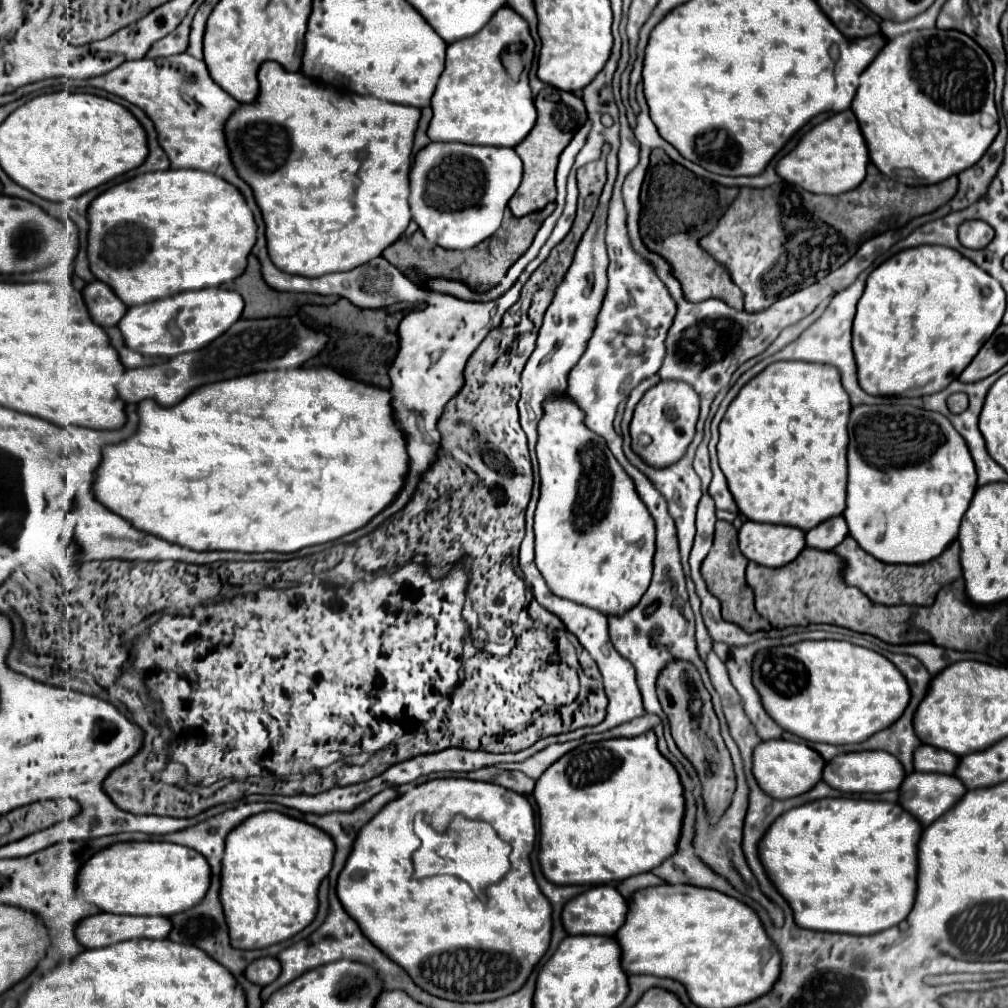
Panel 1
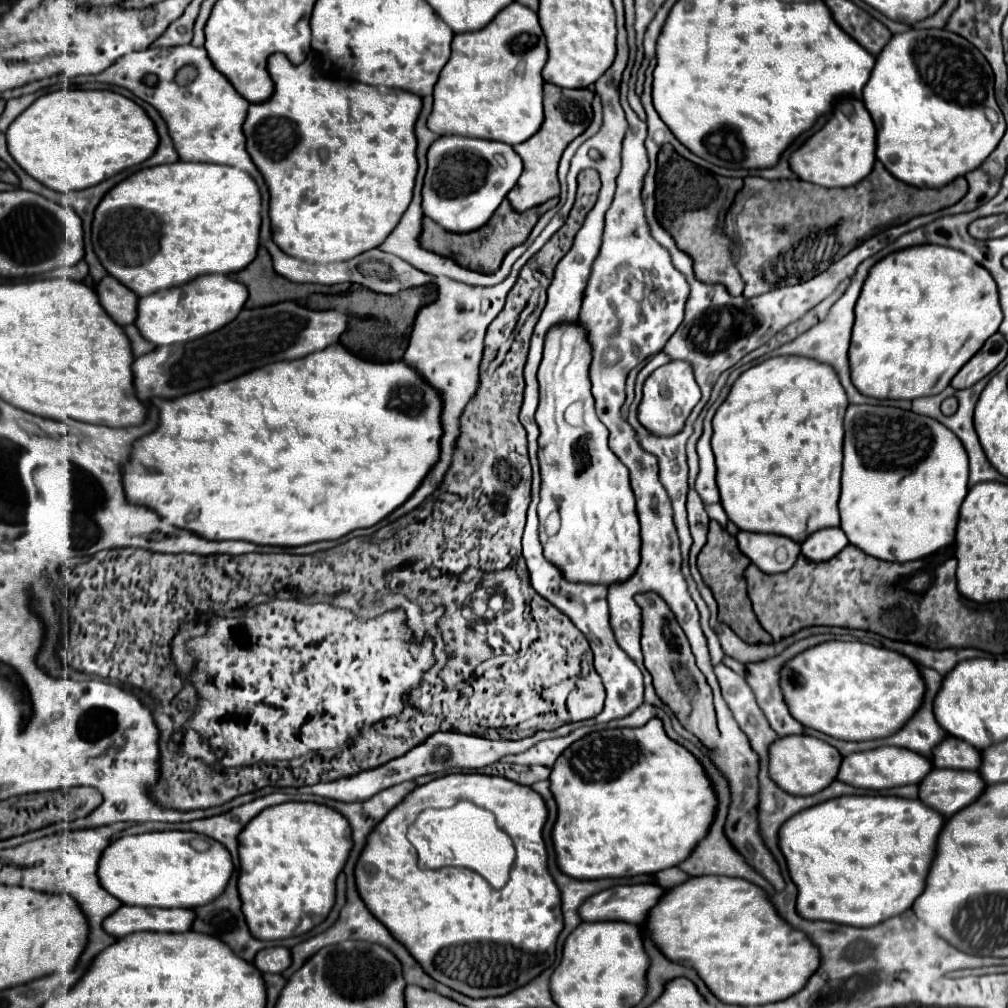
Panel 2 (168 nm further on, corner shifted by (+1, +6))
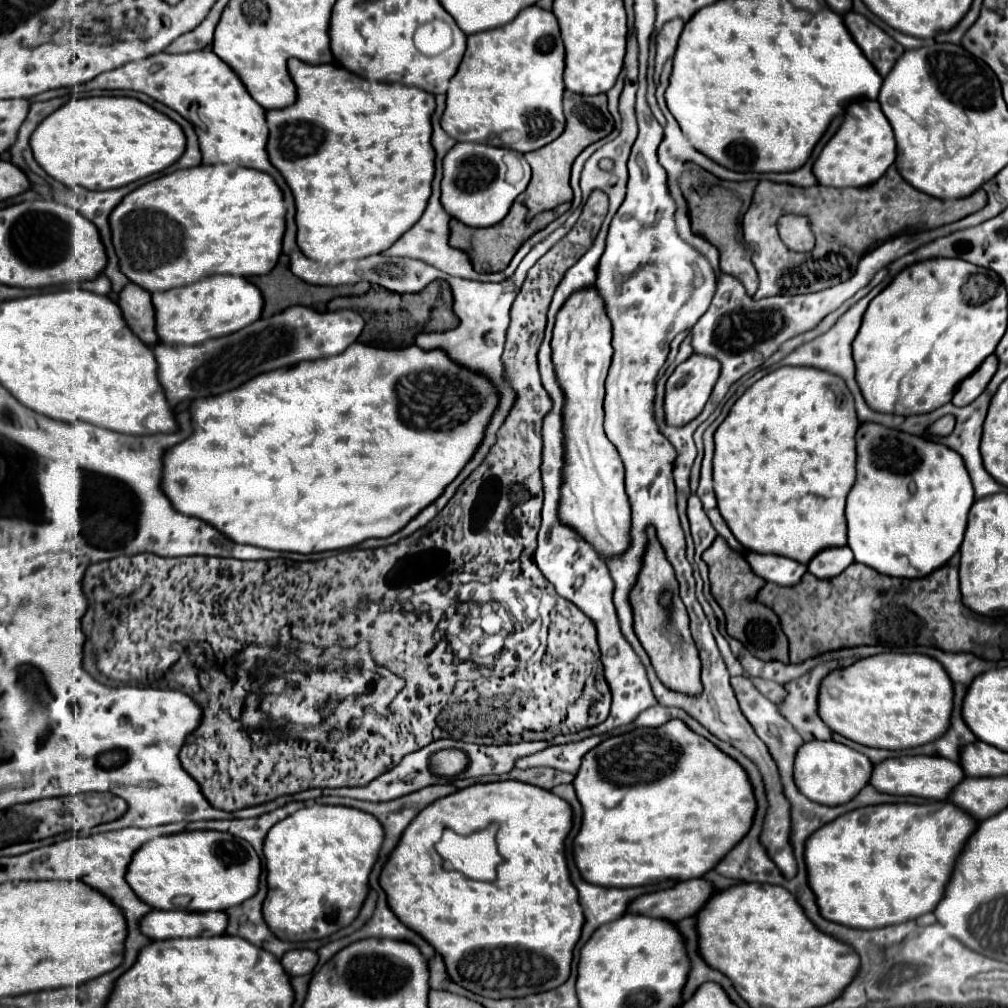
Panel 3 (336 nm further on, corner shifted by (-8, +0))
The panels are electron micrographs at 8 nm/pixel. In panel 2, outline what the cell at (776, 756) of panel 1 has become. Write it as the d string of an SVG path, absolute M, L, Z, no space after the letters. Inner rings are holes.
M804 734L780 736L780 740L774 740L774 744L770 744L768 772L770 772L770 778L784 792L798 794L798 796L810 796L810 794L820 792L822 788L826 788L830 784L830 780L836 778L840 760L842 760L842 756L838 754L838 750L818 738L804 736Z

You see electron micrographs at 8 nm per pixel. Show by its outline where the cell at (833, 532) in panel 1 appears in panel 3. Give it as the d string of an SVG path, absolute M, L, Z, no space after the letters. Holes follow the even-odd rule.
M845 546L845 548L827 548L827 550L819 552L807 564L807 570L817 578L827 580L827 578L839 576L851 564L853 564L853 552L851 552L849 546Z

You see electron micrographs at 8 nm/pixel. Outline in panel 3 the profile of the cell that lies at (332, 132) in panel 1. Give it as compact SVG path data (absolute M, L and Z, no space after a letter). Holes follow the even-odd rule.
M299 58L289 60L289 74L297 86L297 102L283 110L269 110L267 112L267 126L269 126L269 160L271 164L283 174L289 188L295 196L295 222L297 222L297 244L301 252L317 260L321 264L337 264L345 260L357 260L371 254L381 254L389 246L393 246L425 212L427 200L431 196L431 182L435 176L435 150L431 146L431 114L435 112L435 96L417 88L417 86L405 86L405 84L387 84L387 82L373 82L367 78L361 78L349 70L345 70L339 64L319 64L311 66L307 62L301 62Z

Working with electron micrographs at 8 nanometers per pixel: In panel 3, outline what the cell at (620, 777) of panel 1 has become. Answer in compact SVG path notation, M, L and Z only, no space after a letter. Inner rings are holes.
M677 718L659 728L637 728L603 740L583 758L573 784L583 804L583 824L573 844L575 864L587 882L599 886L647 886L661 880L701 878L743 840L757 810L745 768Z

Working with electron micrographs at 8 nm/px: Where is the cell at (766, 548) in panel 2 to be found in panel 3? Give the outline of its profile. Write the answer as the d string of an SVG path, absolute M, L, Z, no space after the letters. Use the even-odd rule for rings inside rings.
M747 552L745 560L749 562L751 570L759 574L759 578L765 578L765 582L773 582L779 586L795 586L807 572L807 566L775 554Z

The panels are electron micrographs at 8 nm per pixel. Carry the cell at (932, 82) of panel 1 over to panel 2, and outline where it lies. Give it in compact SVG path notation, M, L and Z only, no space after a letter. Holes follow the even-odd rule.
M922 28L922 30L906 30L902 34L894 34L890 38L890 42L886 44L886 48L882 48L882 52L876 56L876 66L872 70L870 80L864 86L864 94L862 100L866 104L866 110L870 112L874 126L876 126L876 158L886 166L888 172L892 172L892 176L896 176L898 180L910 184L910 186L924 186L924 188L940 188L946 186L948 182L952 182L958 176L964 176L966 172L978 168L988 154L998 146L1000 138L1006 132L1006 122L1004 116L994 100L994 74L992 68L988 64L988 60L982 56L982 52L978 52L978 48L974 48L974 44L970 44L968 40L964 40L962 36L944 30L944 28Z

